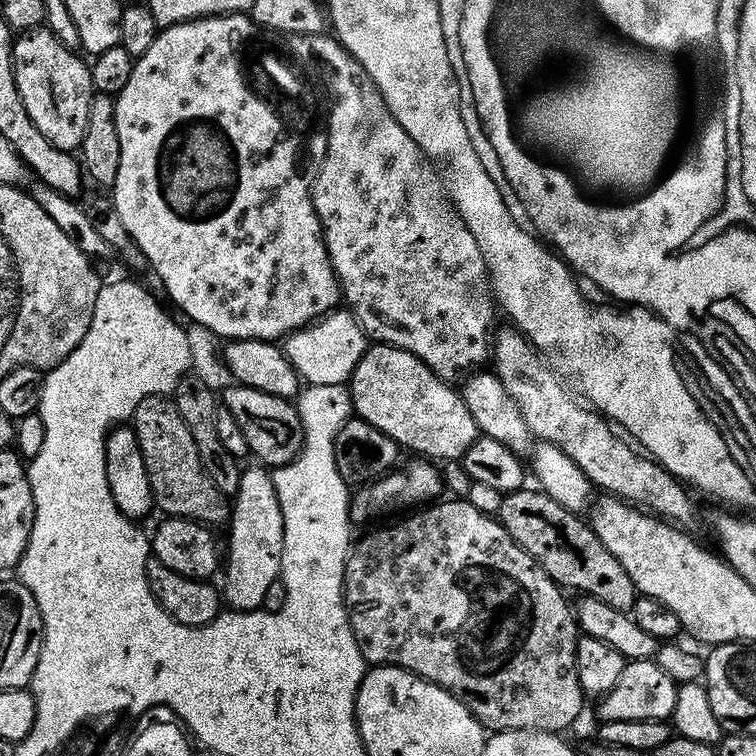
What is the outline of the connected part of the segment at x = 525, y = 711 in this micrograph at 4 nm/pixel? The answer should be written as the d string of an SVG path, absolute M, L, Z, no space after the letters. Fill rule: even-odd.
M467 498L447 499L421 507L408 514L413 516L408 516L389 528L376 528L373 532L366 533L361 540L359 537L355 541L354 547L349 551L344 567L344 603L348 606L348 621L364 659L372 666L391 664L394 668L405 668L415 676L429 680L431 684L437 684L439 688L455 694L485 729L497 732L535 730L563 733L563 728L570 727L579 718L586 703L576 669L578 625L573 605L570 600L568 604L567 598L564 597L567 595L559 584L554 583L550 574L542 570L540 563L530 554L526 554L526 550L522 550L518 542L514 542L514 538L504 529L499 519L488 516L482 510L474 510Z

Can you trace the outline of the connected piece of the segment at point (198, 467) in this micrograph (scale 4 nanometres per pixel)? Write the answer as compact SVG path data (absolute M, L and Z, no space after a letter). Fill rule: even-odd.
M148 396L138 402L130 417L130 427L138 438L138 446L146 462L155 507L161 508L164 516L181 516L209 526L229 523L229 497L220 492L210 474L206 474L202 458L198 458L198 446L194 446L194 438L190 438L190 430L186 430L186 422L182 422L171 399Z

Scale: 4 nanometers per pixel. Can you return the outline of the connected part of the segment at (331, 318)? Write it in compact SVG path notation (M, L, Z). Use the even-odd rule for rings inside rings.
M333 310L319 320L313 320L297 332L291 332L282 344L284 355L295 368L297 377L308 384L344 384L369 346L369 337L347 310Z

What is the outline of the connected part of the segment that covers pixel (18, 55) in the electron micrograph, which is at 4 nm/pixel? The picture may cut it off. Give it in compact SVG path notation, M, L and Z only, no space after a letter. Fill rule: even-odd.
M47 26L21 31L12 42L14 82L30 122L61 152L75 153L86 134L92 101L92 69L79 51L62 46Z

